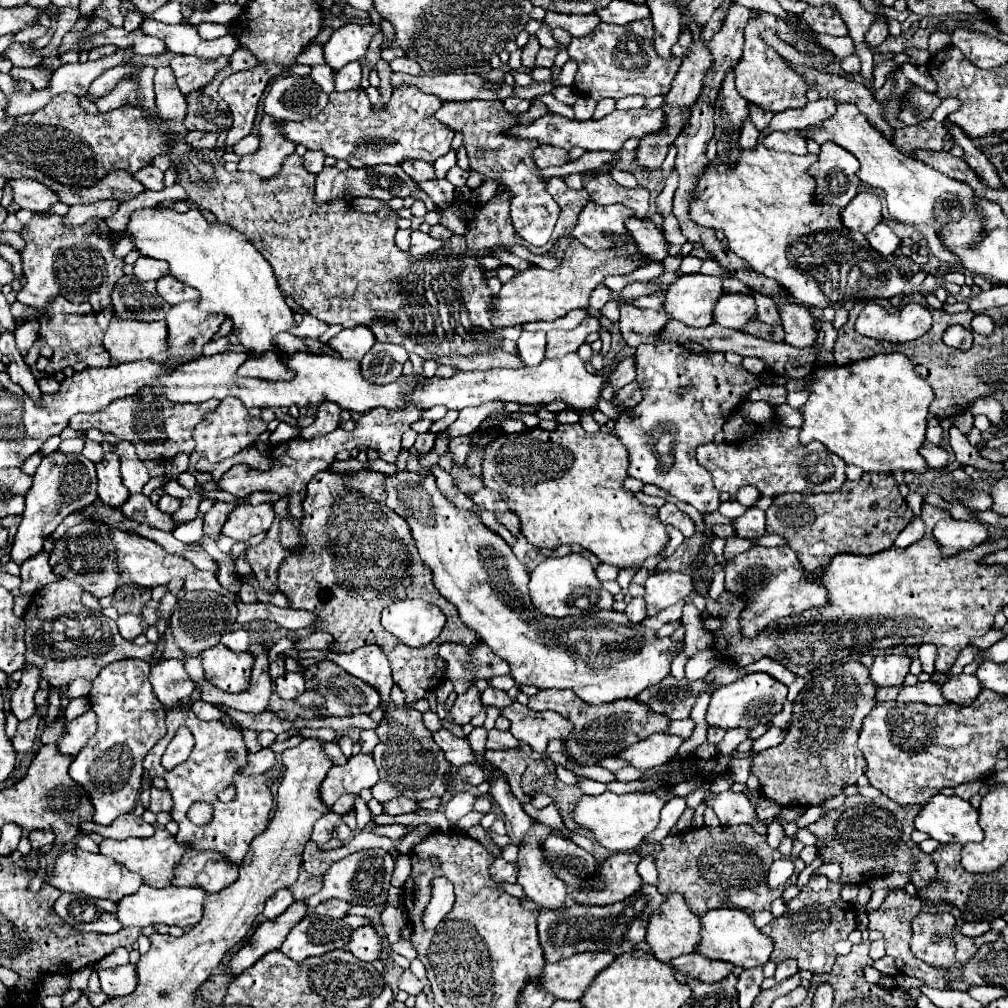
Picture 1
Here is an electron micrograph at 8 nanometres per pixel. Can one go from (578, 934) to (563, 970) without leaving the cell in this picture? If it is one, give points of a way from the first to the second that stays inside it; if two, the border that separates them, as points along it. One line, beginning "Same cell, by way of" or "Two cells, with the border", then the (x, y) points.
Two cells, with the border (546, 963), (559, 962), (559, 960), (567, 959), (571, 956), (579, 955), (585, 952), (608, 952), (615, 957)

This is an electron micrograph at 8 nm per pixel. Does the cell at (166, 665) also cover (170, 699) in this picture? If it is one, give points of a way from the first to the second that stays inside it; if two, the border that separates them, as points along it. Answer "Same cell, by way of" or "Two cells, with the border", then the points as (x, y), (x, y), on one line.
Same cell, by way of (167, 682)

